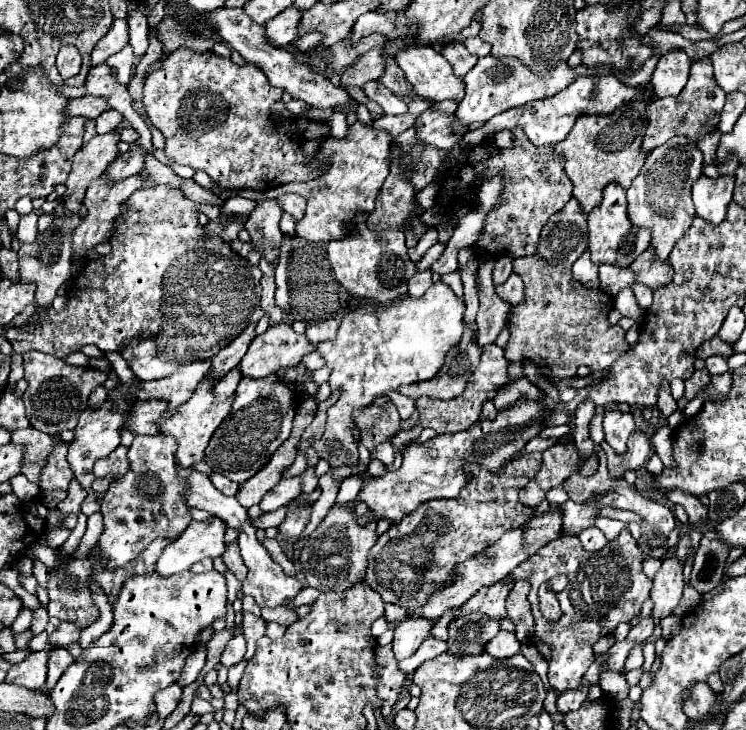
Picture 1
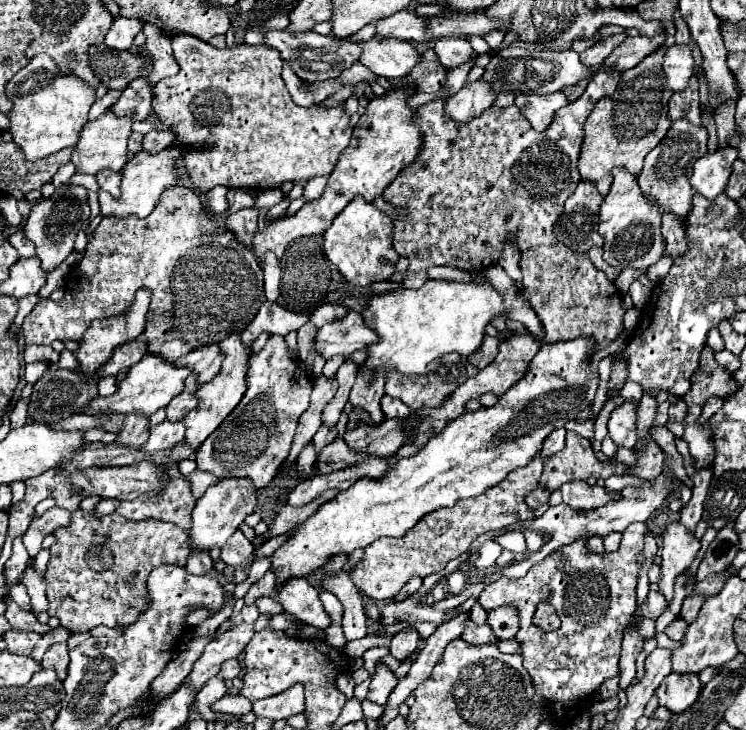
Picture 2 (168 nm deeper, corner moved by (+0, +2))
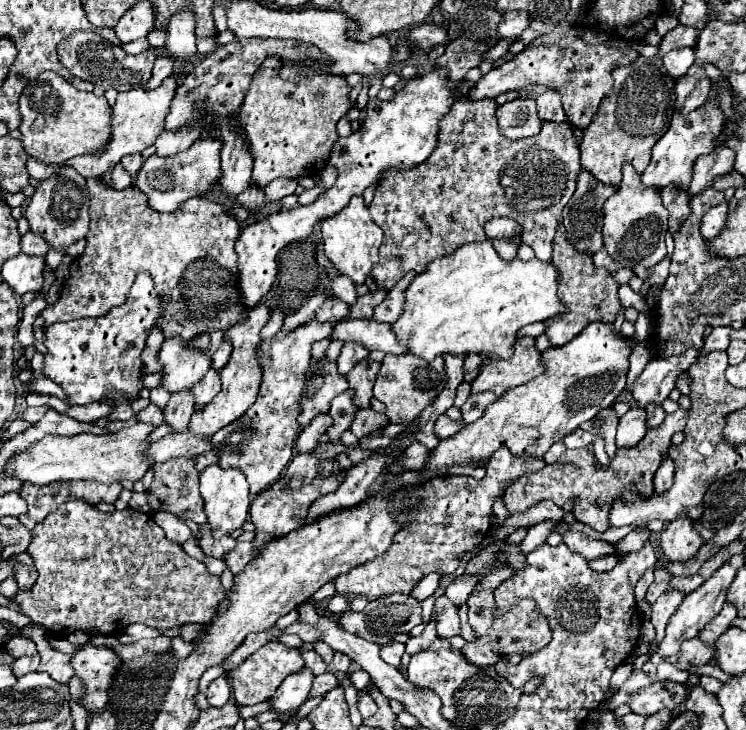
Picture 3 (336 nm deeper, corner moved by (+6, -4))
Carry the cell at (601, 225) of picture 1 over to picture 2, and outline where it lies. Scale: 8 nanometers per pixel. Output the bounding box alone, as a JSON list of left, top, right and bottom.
[598,166,664,270]

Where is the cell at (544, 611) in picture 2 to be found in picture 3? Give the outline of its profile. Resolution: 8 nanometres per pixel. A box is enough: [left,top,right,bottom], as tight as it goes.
[460,590,552,668]

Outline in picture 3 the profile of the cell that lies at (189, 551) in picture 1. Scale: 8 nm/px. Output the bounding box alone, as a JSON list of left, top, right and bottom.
[200,464,250,538]

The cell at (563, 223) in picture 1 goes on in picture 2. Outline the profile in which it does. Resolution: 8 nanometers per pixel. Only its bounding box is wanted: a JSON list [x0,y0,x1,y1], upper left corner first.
[556,180,604,252]

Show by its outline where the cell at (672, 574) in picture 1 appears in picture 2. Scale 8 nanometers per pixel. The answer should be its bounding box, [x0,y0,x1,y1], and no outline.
[658,522,700,600]

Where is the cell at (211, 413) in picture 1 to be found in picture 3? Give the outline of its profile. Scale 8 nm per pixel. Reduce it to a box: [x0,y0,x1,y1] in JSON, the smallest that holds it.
[188,302,270,436]

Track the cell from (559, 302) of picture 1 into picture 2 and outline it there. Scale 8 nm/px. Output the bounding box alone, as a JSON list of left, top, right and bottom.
[522,244,624,352]

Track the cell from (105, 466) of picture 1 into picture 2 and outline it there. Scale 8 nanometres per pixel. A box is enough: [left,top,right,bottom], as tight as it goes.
[116,414,148,448]

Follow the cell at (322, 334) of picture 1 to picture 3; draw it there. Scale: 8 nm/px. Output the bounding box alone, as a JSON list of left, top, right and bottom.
[316,296,350,322]

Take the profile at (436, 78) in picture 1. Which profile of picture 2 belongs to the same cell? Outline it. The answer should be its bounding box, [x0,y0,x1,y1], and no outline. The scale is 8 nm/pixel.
[360,34,424,80]

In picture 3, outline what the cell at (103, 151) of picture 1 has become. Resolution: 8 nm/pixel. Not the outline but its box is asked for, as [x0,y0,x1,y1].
[26,74,178,181]

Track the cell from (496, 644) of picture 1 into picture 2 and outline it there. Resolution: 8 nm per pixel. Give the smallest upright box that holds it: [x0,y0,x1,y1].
[460,622,498,646]

